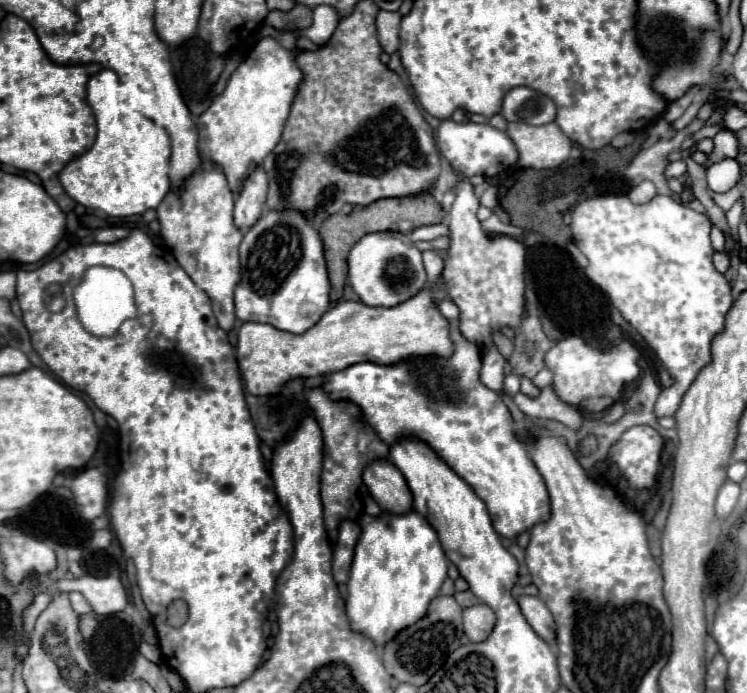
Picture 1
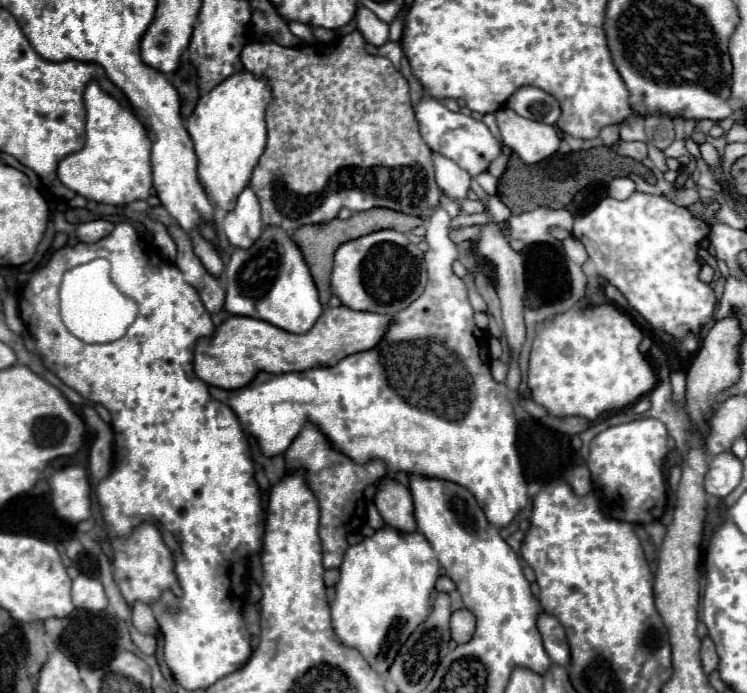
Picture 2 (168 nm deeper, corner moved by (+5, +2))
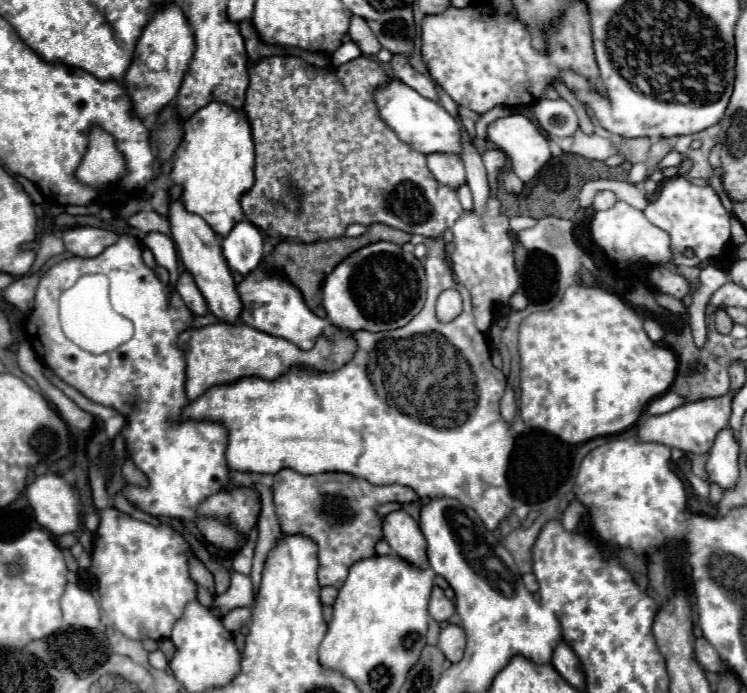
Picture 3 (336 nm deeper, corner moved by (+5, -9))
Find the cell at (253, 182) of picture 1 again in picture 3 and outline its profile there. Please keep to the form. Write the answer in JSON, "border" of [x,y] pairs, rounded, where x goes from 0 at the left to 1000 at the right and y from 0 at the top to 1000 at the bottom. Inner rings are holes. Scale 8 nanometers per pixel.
{"border":[[[331,316],[320,319],[296,348],[307,385],[312,391],[320,391],[323,397],[344,388],[352,371],[352,348],[352,339],[339,322],[333,322]]]}

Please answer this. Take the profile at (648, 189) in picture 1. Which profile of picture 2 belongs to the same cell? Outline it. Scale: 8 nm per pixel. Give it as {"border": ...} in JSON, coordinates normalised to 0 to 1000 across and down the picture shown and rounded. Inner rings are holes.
{"border":[[[821,257],[813,268],[813,280],[823,289],[837,289],[850,277],[850,263],[845,257]]]}

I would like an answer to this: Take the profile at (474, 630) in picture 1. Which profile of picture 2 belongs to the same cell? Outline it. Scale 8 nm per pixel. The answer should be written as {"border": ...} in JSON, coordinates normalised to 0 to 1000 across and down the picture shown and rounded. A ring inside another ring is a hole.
{"border":[[[625,877],[609,880],[604,886],[604,921],[612,929],[622,929],[631,924],[633,912],[636,912],[636,889]]]}

